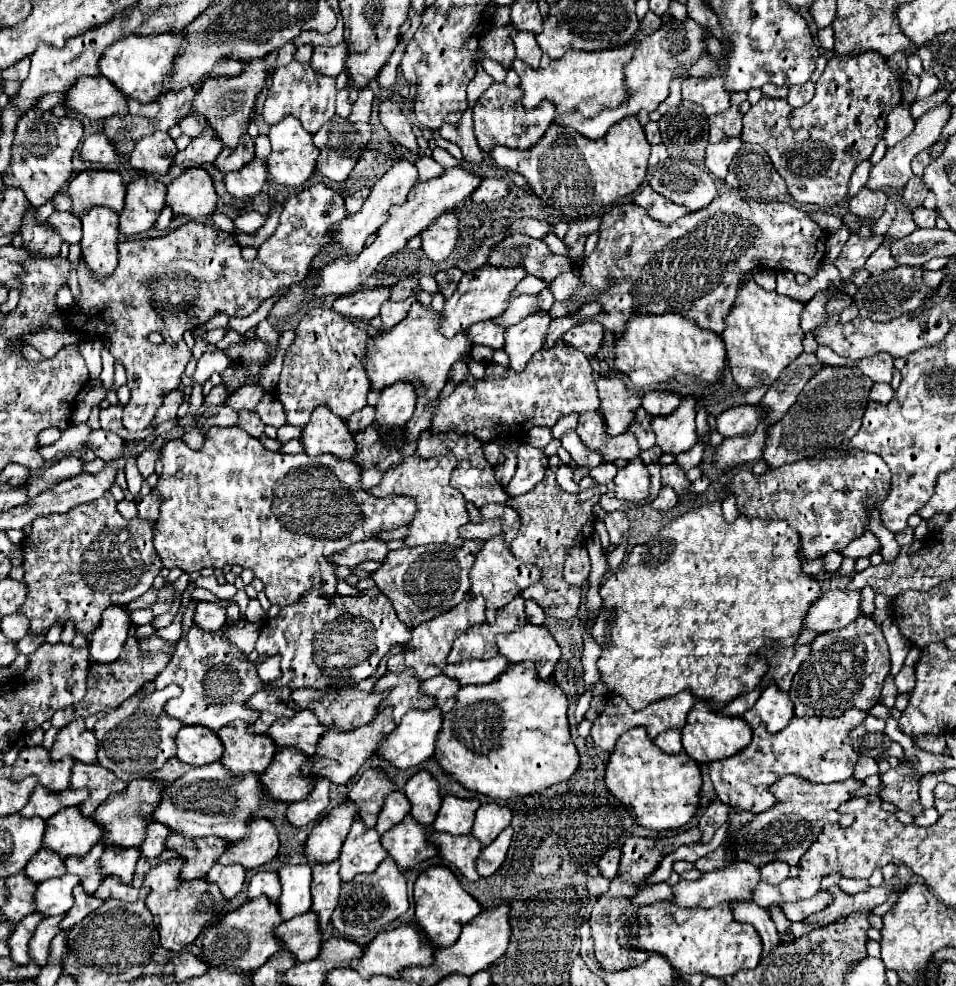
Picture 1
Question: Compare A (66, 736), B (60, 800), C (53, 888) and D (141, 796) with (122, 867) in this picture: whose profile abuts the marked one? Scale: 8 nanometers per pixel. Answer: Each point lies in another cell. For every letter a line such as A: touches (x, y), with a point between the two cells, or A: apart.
A: apart
B: apart
C: apart
D: touches (122, 846)

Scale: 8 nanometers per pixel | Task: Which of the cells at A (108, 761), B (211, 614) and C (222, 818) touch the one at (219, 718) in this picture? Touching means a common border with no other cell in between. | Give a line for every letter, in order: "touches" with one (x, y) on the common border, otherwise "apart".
A: touches (170, 699)
B: touches (208, 631)
C: apart

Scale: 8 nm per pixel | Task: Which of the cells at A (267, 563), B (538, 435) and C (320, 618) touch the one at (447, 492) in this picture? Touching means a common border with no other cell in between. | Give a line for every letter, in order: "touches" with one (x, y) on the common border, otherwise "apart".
A: touches (398, 494)
B: apart
C: apart

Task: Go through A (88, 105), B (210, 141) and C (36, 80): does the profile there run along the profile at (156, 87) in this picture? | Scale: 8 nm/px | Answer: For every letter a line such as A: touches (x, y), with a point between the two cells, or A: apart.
A: touches (114, 85)
B: apart
C: touches (110, 46)

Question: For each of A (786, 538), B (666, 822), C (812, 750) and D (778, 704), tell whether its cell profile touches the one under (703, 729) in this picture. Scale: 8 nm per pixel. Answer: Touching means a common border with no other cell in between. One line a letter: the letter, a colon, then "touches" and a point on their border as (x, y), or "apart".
A: touches (709, 703)
B: touches (692, 757)
C: touches (734, 753)
D: touches (747, 723)

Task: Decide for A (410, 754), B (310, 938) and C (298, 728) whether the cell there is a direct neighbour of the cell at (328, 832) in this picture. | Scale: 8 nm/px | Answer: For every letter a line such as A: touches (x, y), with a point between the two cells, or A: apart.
A: apart
B: apart
C: apart

